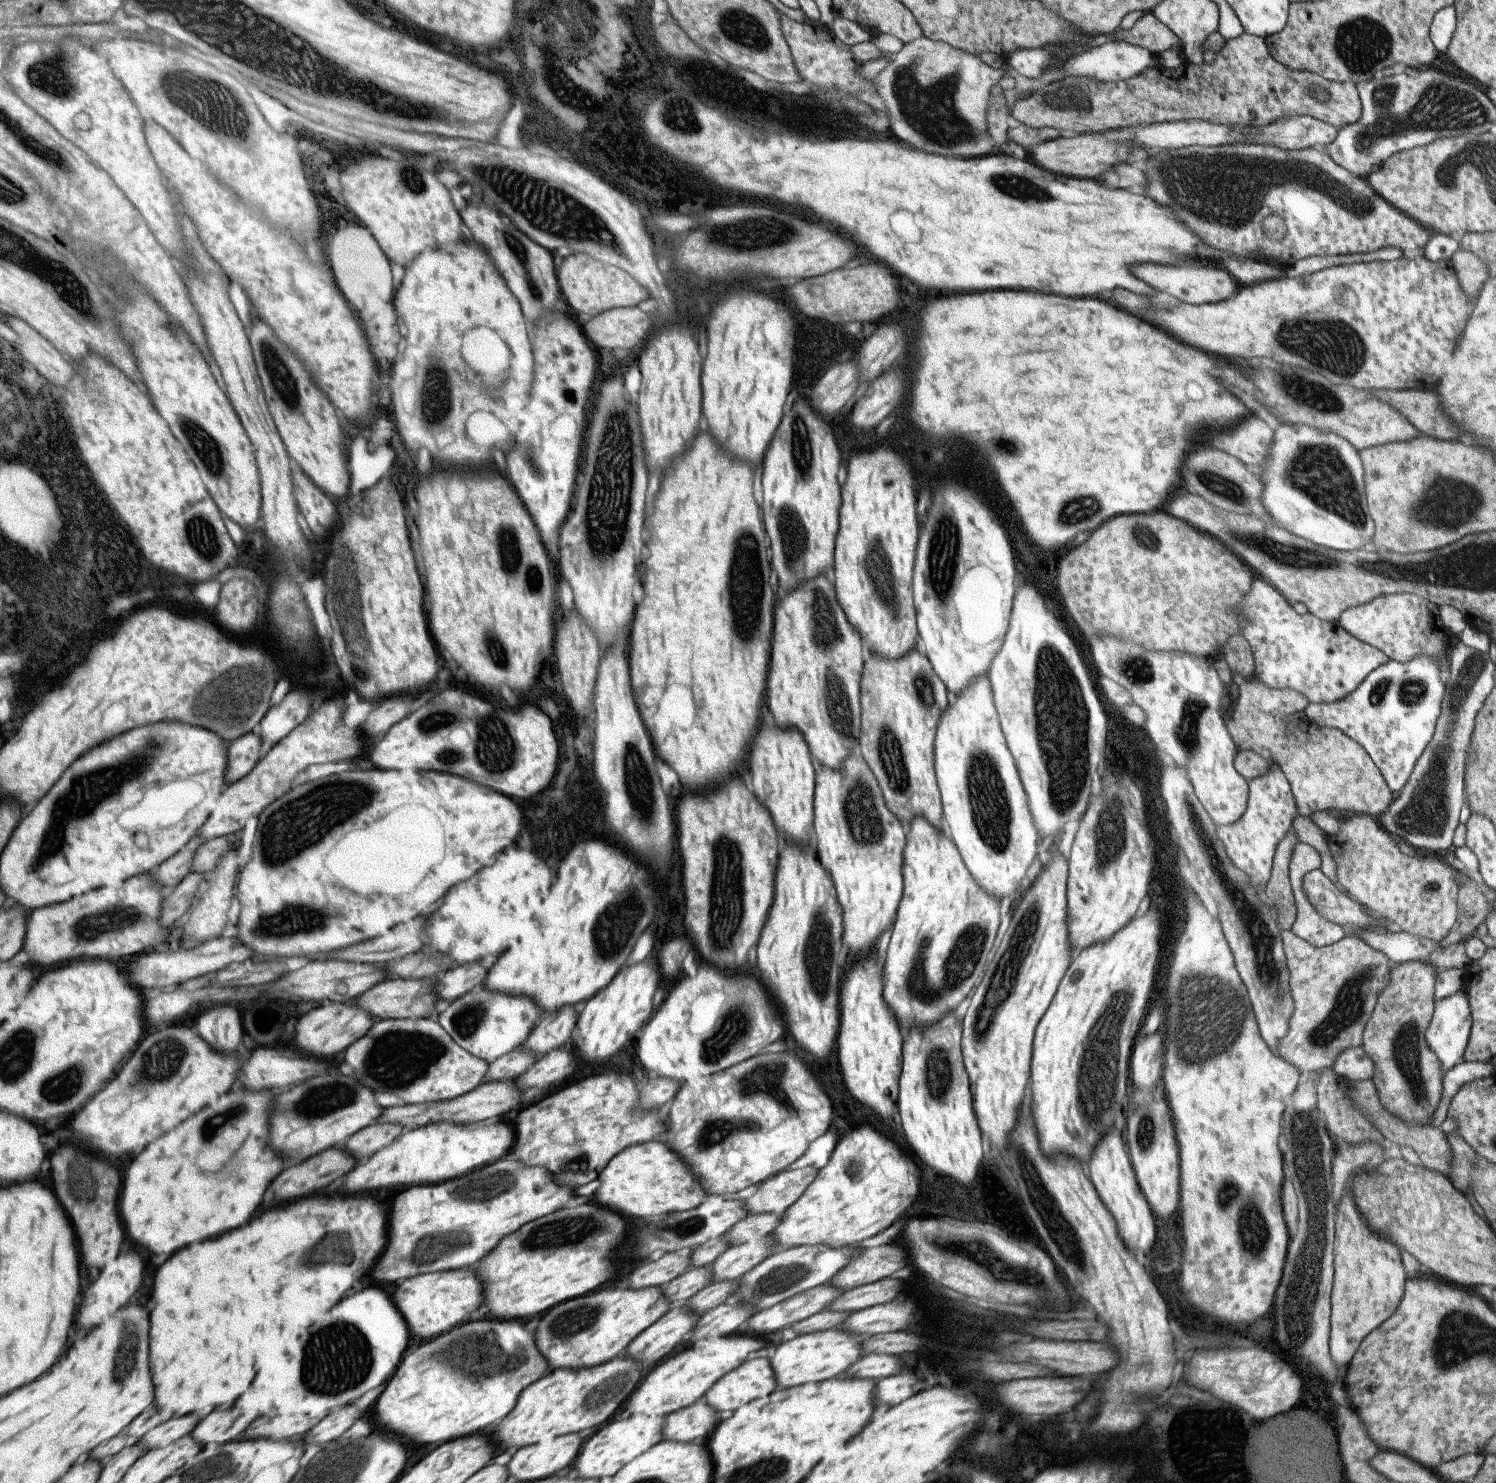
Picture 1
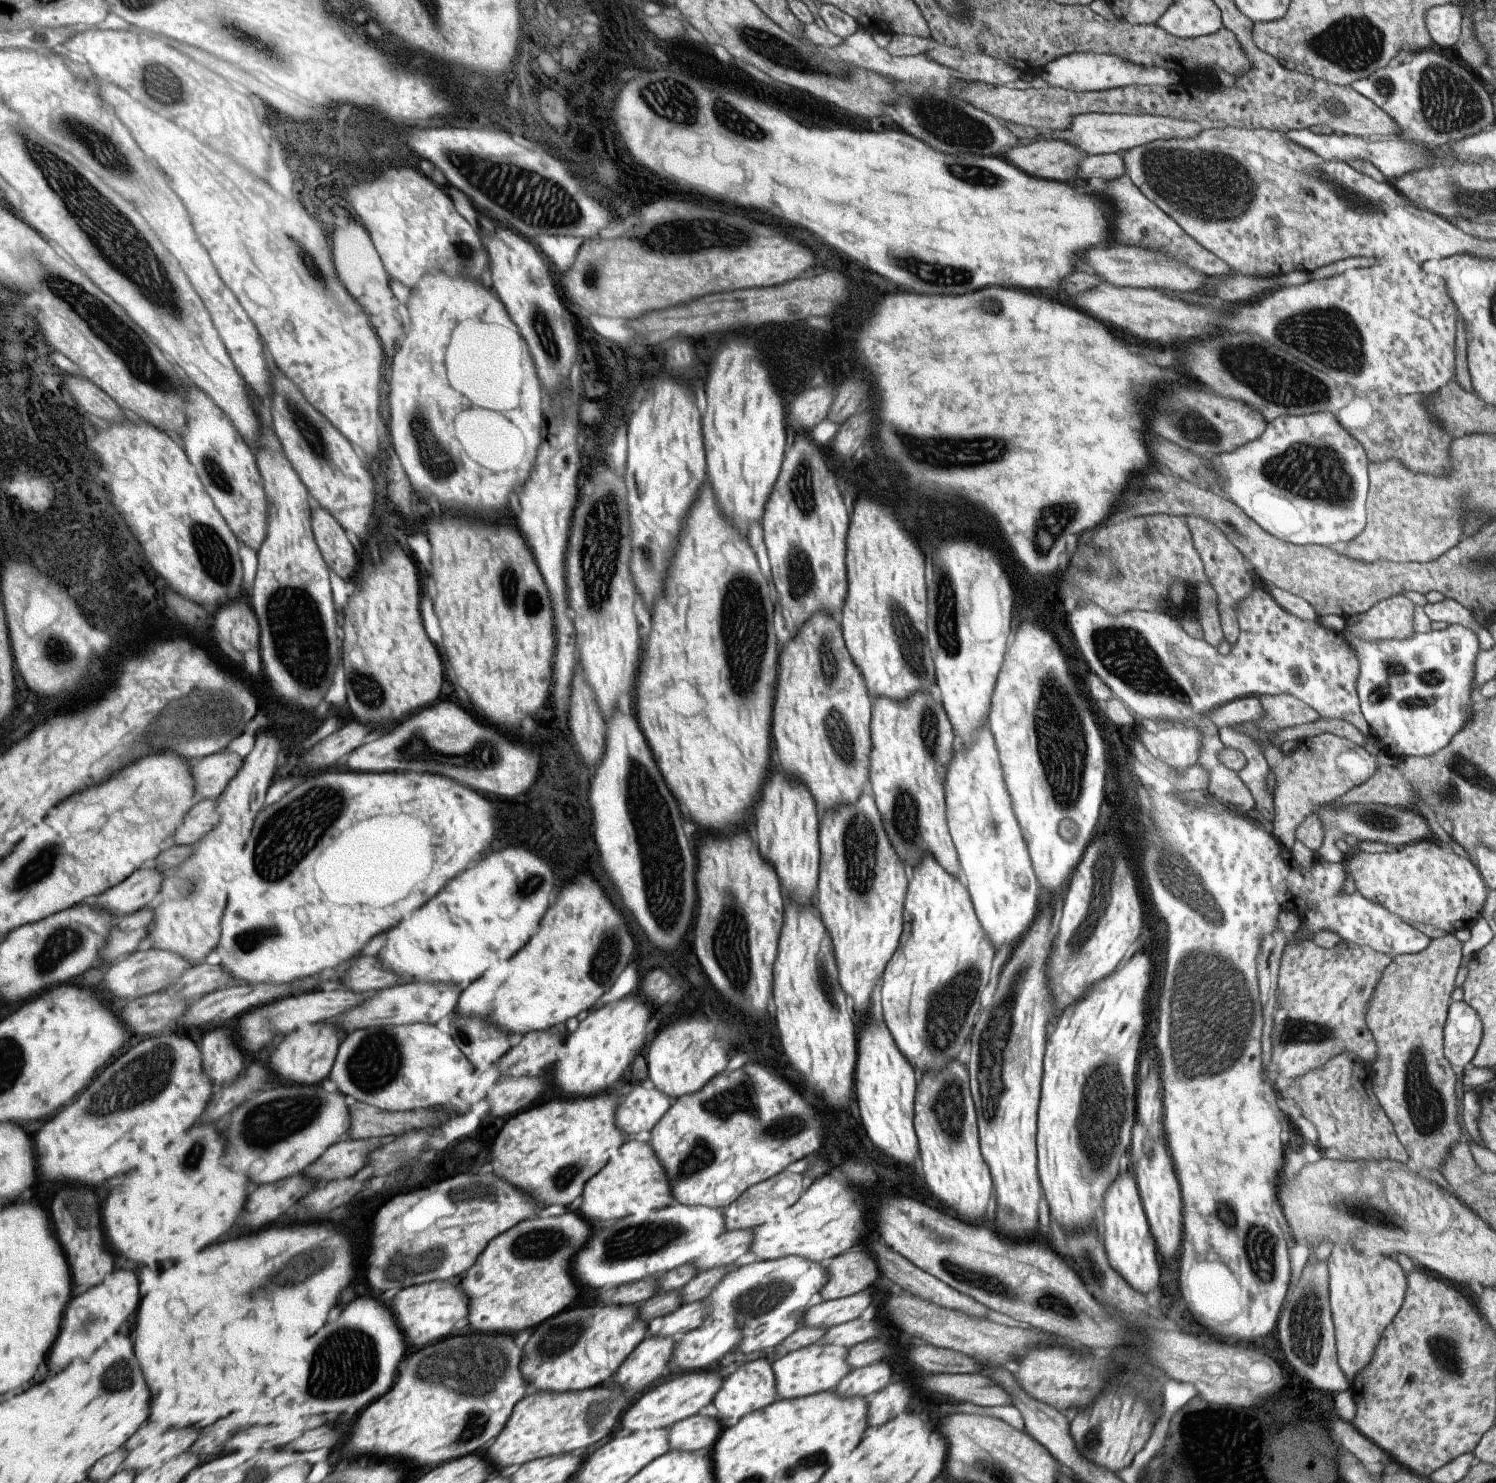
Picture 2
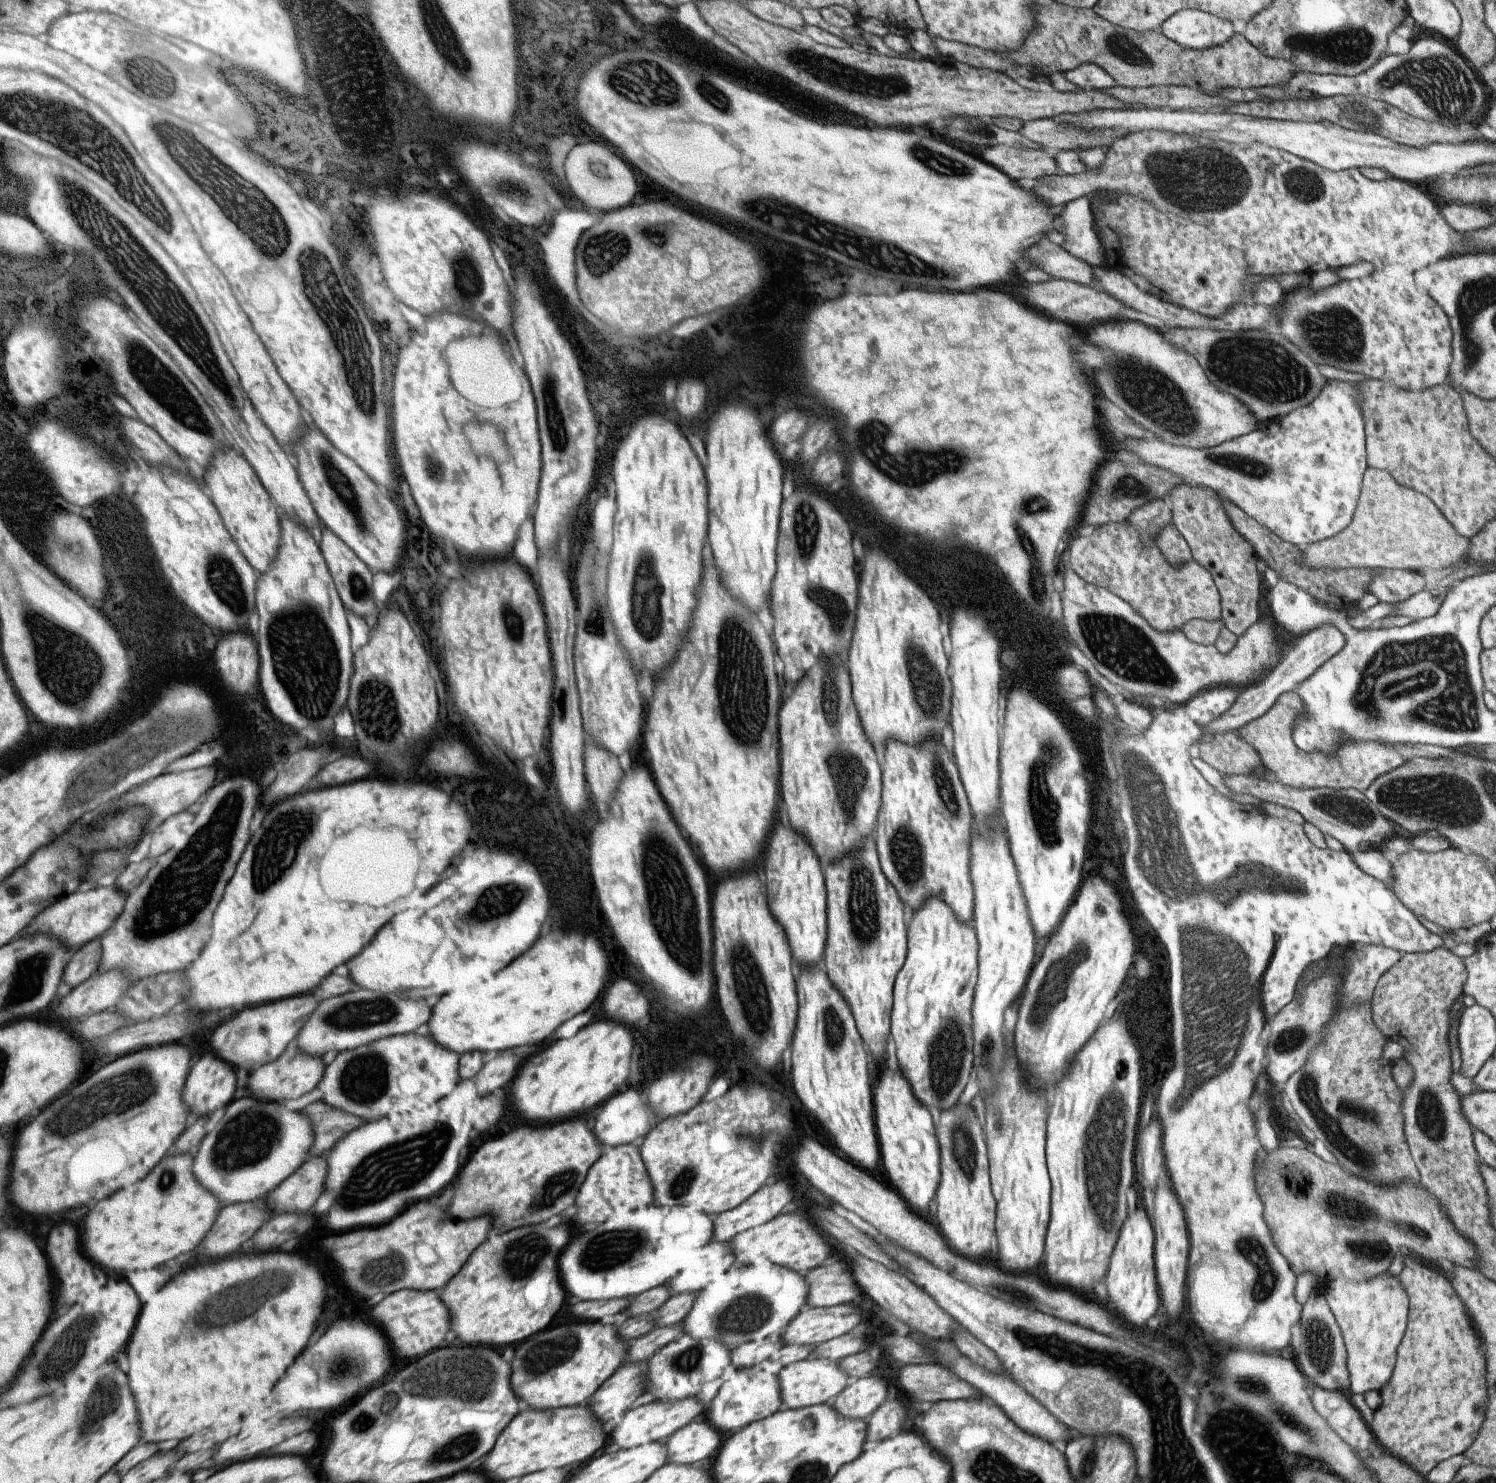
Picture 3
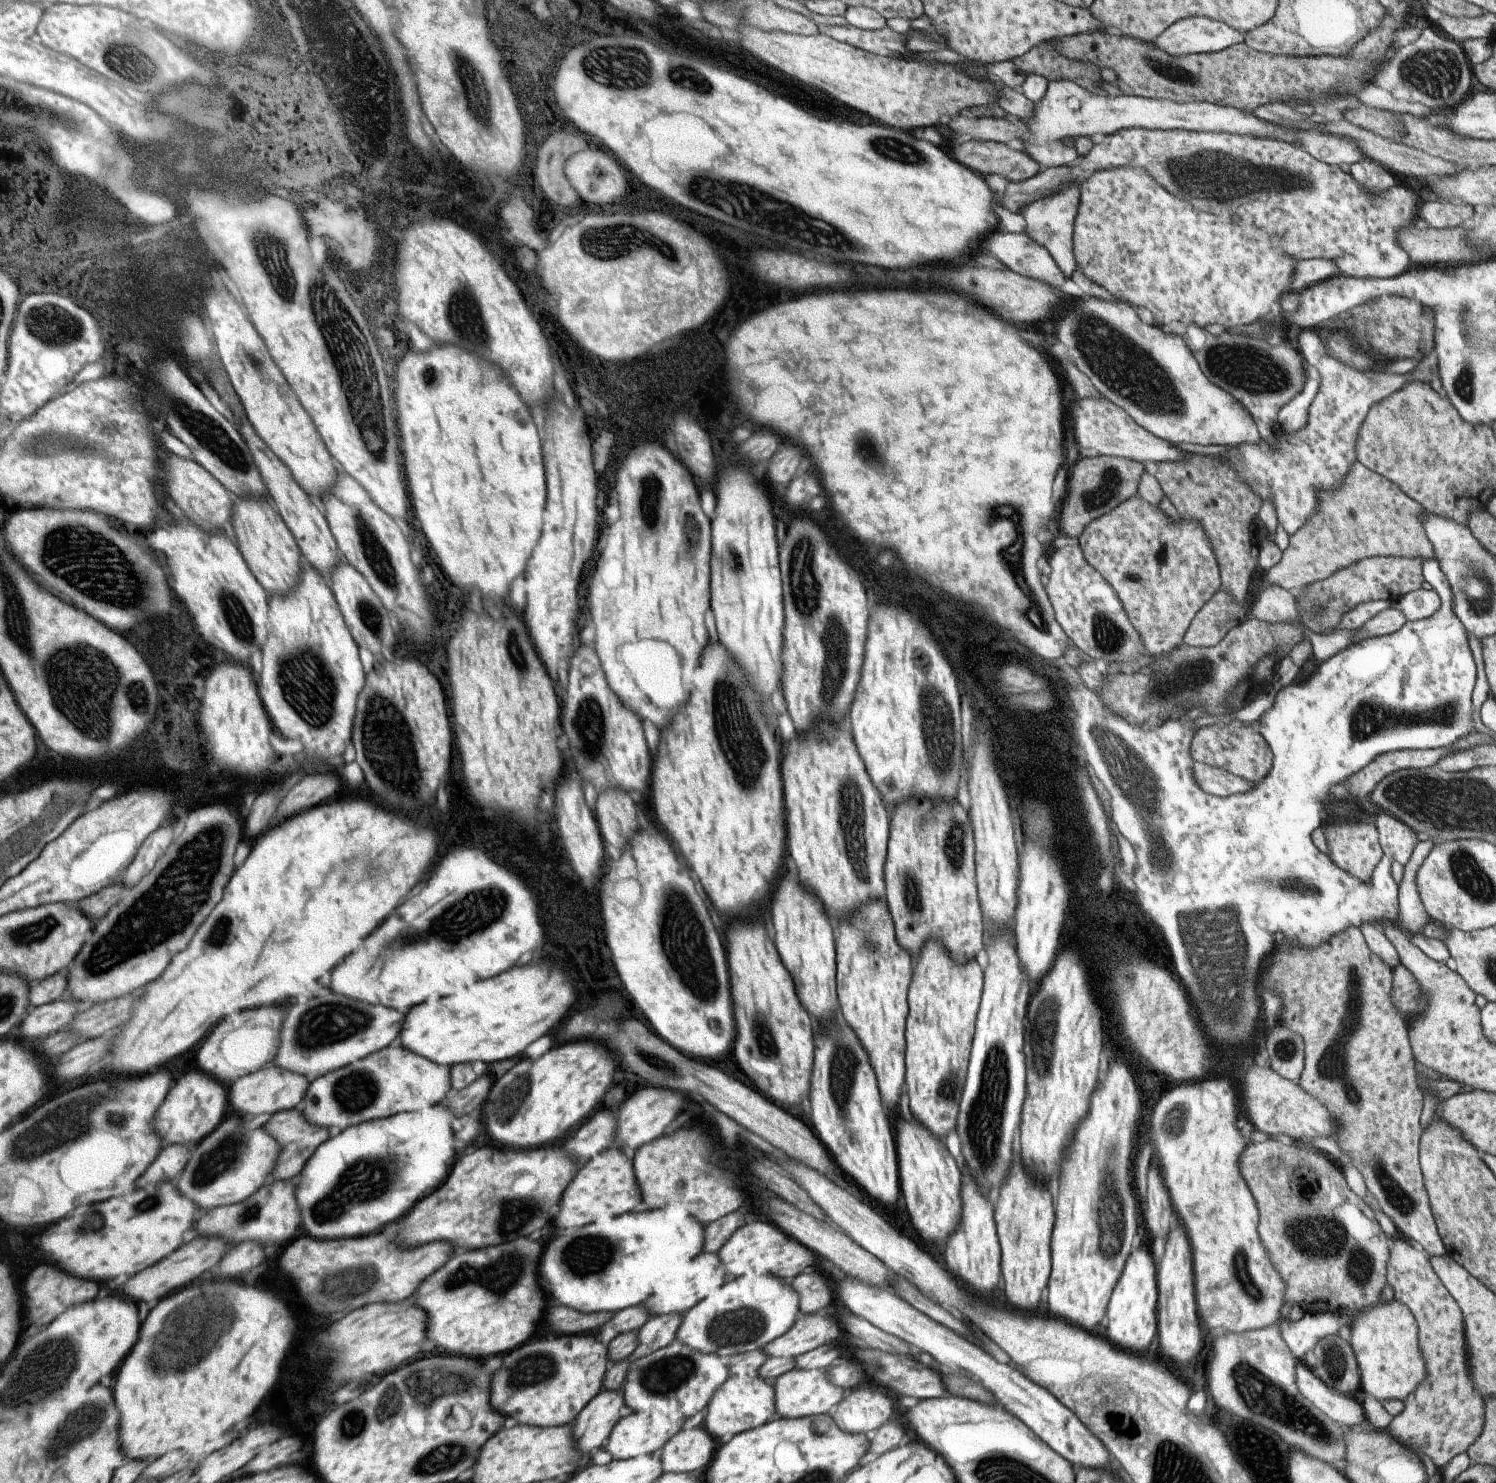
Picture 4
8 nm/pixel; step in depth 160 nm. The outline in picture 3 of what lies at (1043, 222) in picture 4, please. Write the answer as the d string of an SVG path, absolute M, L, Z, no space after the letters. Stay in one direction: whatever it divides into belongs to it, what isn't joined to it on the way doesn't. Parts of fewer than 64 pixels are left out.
M1087 196L1077 197L1065 204L1064 210L1057 218L1057 228L1065 238L1069 238L1069 242L1065 242L1060 247L1087 264L1097 267L1107 266L1101 242L1091 229L1093 220L1090 200Z

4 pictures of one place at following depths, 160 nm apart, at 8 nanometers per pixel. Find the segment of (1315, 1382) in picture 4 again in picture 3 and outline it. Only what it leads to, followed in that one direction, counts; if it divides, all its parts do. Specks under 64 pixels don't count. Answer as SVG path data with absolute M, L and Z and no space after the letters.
M1314 1385L1309 1389L1309 1395L1312 1407L1327 1426L1359 1455L1367 1455L1372 1434L1349 1402L1347 1393L1326 1391Z

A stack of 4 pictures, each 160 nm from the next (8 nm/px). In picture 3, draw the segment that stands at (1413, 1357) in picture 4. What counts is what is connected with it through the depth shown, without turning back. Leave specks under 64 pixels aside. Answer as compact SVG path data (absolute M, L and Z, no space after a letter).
M1388 1272L1358 1283L1351 1279L1331 1279L1321 1294L1331 1309L1346 1350L1349 1393L1377 1391L1388 1382L1396 1357L1396 1348L1404 1335L1408 1298L1398 1277Z

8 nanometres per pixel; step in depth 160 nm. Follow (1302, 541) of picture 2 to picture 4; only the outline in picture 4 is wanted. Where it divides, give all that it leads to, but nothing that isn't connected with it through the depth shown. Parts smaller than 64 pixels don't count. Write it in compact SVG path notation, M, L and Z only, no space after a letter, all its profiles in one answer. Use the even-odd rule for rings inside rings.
M1314 329L1300 330L1297 336L1297 346L1303 364L1312 366L1320 378L1316 395L1311 399L1306 412L1304 427L1290 433L1283 429L1275 430L1276 446L1270 446L1265 440L1259 439L1256 443L1237 443L1225 452L1208 455L1215 456L1218 461L1222 461L1229 469L1232 469L1238 478L1250 487L1251 493L1259 497L1261 503L1269 500L1271 504L1274 504L1277 525L1279 524L1289 537L1295 534L1309 520L1309 517L1318 510L1317 493L1331 491L1332 489L1336 491L1342 484L1350 466L1357 462L1354 444L1361 423L1364 421L1371 405L1382 398L1388 397L1402 384L1412 380L1428 383L1430 379L1428 369L1423 371L1413 370L1412 373L1392 376L1378 372L1358 371L1353 367L1347 367L1331 355L1326 355L1324 344L1321 343L1321 338ZM1076 399L1070 410L1073 422L1073 436L1077 444L1079 457L1125 457L1137 462L1168 463L1179 461L1184 452L1166 440L1153 436L1148 430L1141 428L1135 421L1116 404L1101 399Z

